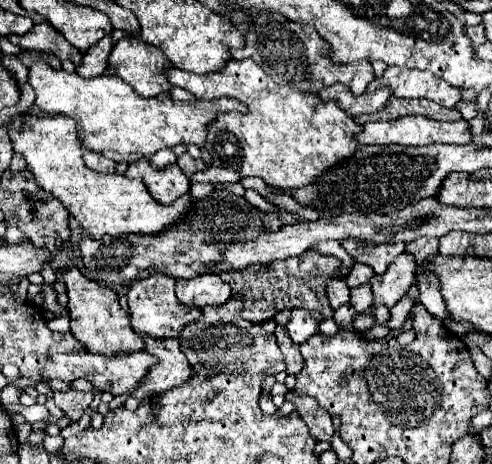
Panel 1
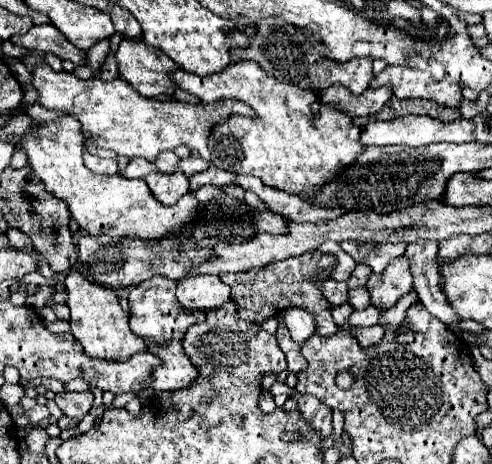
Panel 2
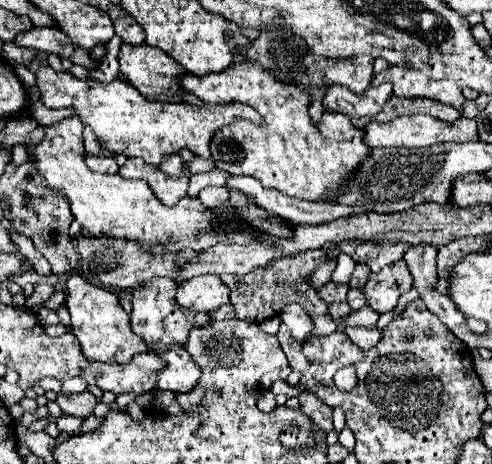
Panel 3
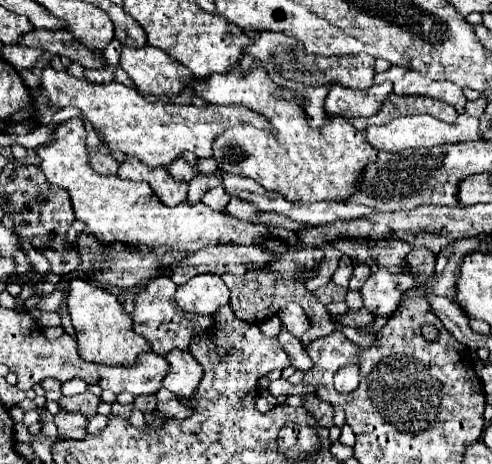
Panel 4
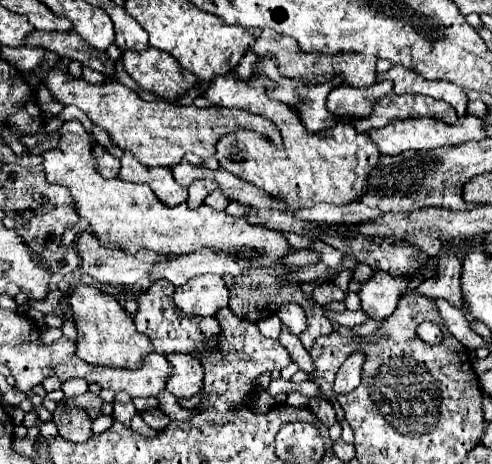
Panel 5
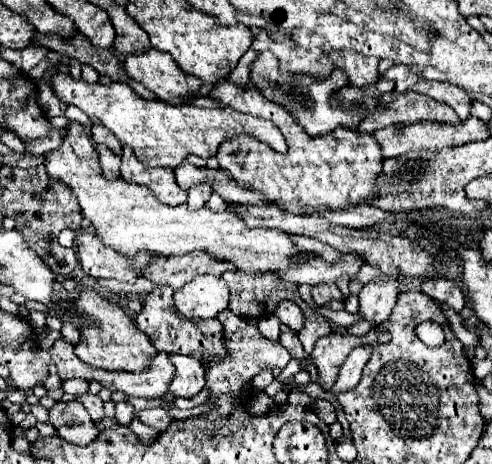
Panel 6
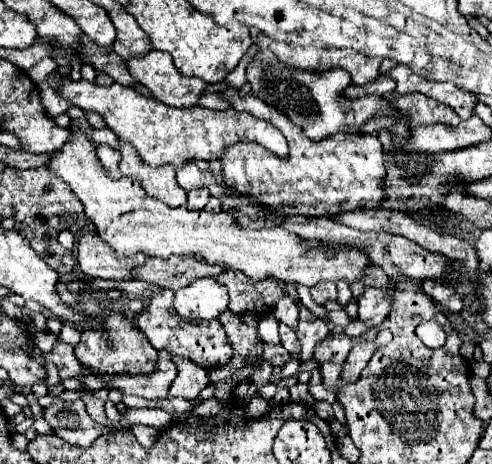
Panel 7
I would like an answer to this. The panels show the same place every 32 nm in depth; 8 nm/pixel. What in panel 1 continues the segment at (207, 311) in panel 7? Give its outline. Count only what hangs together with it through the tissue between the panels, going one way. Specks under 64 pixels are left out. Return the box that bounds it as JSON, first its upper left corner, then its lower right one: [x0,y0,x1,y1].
[176,274,230,306]

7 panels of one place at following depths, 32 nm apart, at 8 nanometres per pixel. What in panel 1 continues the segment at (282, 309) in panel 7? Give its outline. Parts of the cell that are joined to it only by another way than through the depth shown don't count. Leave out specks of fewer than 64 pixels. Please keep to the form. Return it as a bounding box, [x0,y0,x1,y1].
[286,310,320,344]

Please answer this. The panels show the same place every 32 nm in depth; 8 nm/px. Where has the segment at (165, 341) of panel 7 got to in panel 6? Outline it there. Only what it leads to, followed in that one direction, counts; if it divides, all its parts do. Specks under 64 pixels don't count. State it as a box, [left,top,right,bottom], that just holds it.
[136,284,228,364]

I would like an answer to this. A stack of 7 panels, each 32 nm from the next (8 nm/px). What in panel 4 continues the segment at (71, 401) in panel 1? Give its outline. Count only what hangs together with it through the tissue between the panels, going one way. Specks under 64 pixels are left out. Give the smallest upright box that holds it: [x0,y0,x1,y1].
[58,392,100,418]

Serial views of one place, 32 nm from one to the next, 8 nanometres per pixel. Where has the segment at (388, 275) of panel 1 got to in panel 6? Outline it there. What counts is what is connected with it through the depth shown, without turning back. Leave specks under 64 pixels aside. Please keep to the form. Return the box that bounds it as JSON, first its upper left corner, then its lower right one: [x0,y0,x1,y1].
[360,276,402,322]

